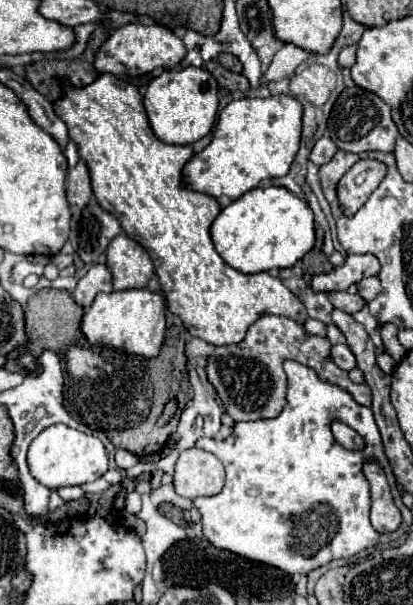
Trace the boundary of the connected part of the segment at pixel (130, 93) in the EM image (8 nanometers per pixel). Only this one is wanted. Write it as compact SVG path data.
M102 74L86 88L66 86L64 98L54 102L54 110L66 122L70 138L78 146L80 158L88 164L92 190L98 204L114 214L122 230L146 248L160 278L162 292L168 300L168 310L182 318L192 336L202 338L212 346L230 346L240 344L248 328L264 314L286 316L298 324L308 318L306 306L282 284L280 278L274 278L268 272L242 274L228 266L216 252L210 238L210 226L222 208L214 196L190 190L182 174L186 162L194 156L194 148L188 144L164 144L154 136L142 106L142 96L134 84L128 84L112 74Z

